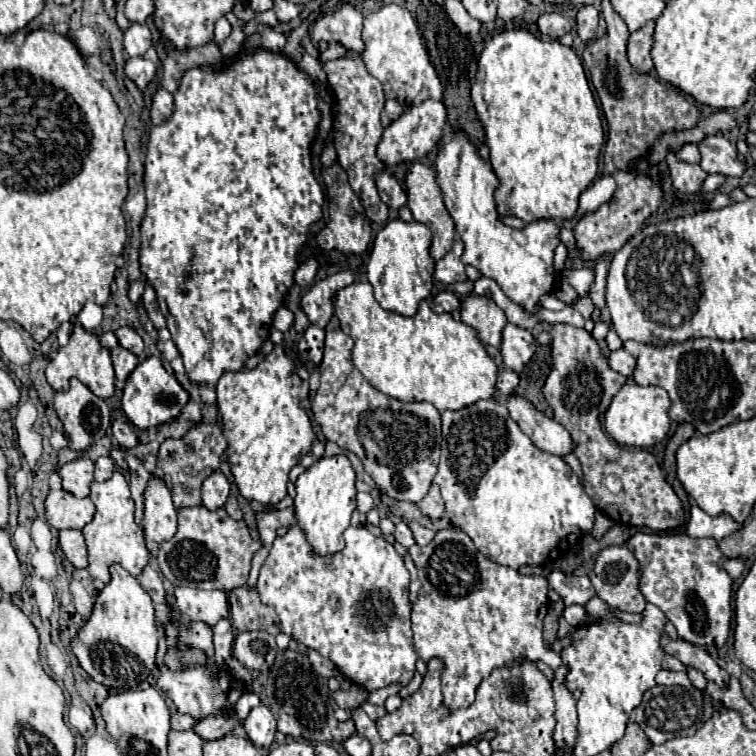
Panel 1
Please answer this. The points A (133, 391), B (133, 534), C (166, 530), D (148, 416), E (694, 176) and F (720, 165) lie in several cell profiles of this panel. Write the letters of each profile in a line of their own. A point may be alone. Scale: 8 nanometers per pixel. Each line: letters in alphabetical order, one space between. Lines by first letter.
A D
B
C
E
F

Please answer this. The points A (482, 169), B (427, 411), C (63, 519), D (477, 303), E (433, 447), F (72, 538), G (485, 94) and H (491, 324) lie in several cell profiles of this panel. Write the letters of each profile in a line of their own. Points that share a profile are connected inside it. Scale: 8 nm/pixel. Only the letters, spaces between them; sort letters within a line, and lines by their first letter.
A
B E
C
D H
F
G

